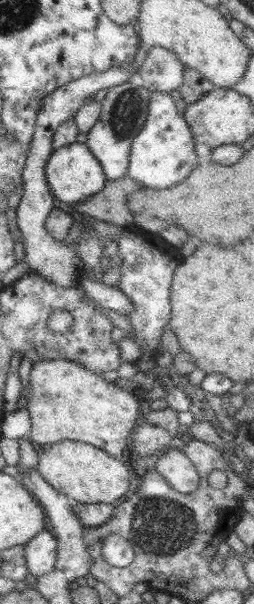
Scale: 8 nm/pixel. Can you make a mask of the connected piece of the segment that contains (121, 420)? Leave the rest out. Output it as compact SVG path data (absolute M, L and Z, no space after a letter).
M68 359L40 361L32 366L30 371L30 395L25 408L30 414L32 431L30 439L40 445L52 445L65 439L89 443L112 457L120 458L126 453L128 442L132 437L132 429L136 427L136 419L140 409L140 397L128 391L124 385L107 383L100 375L90 372L81 364Z

